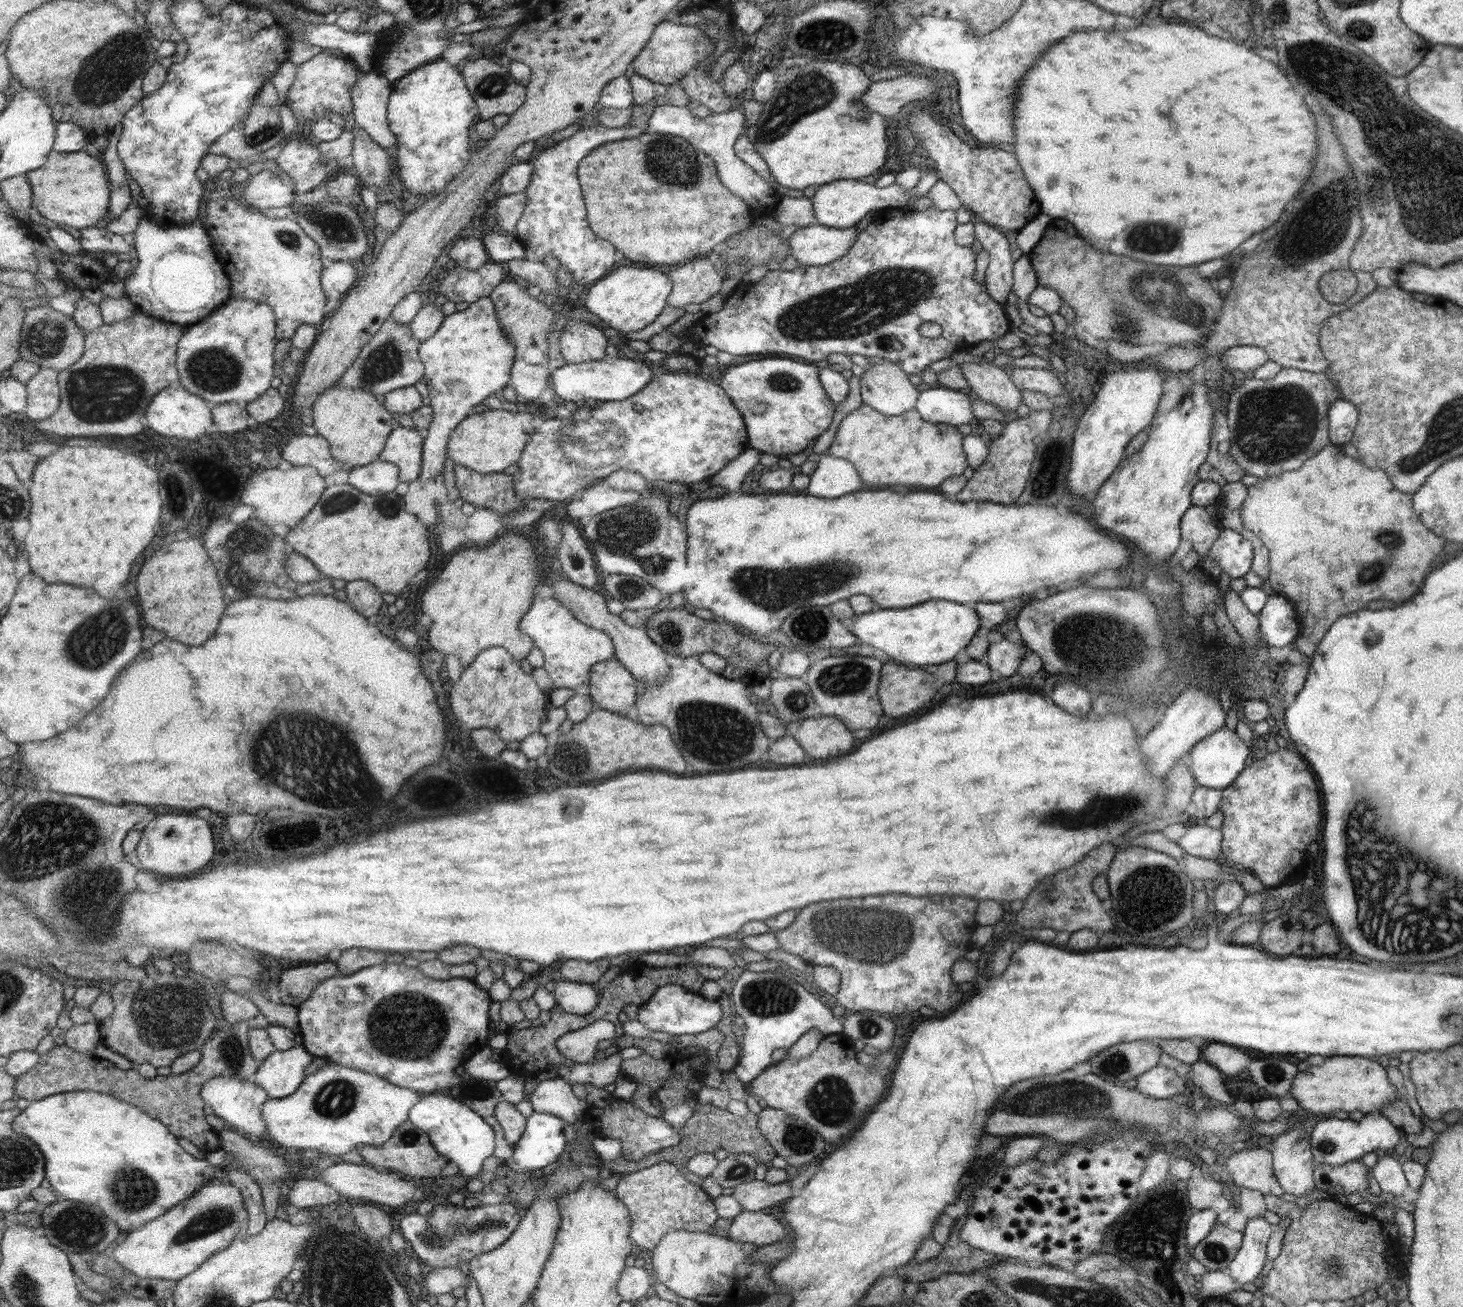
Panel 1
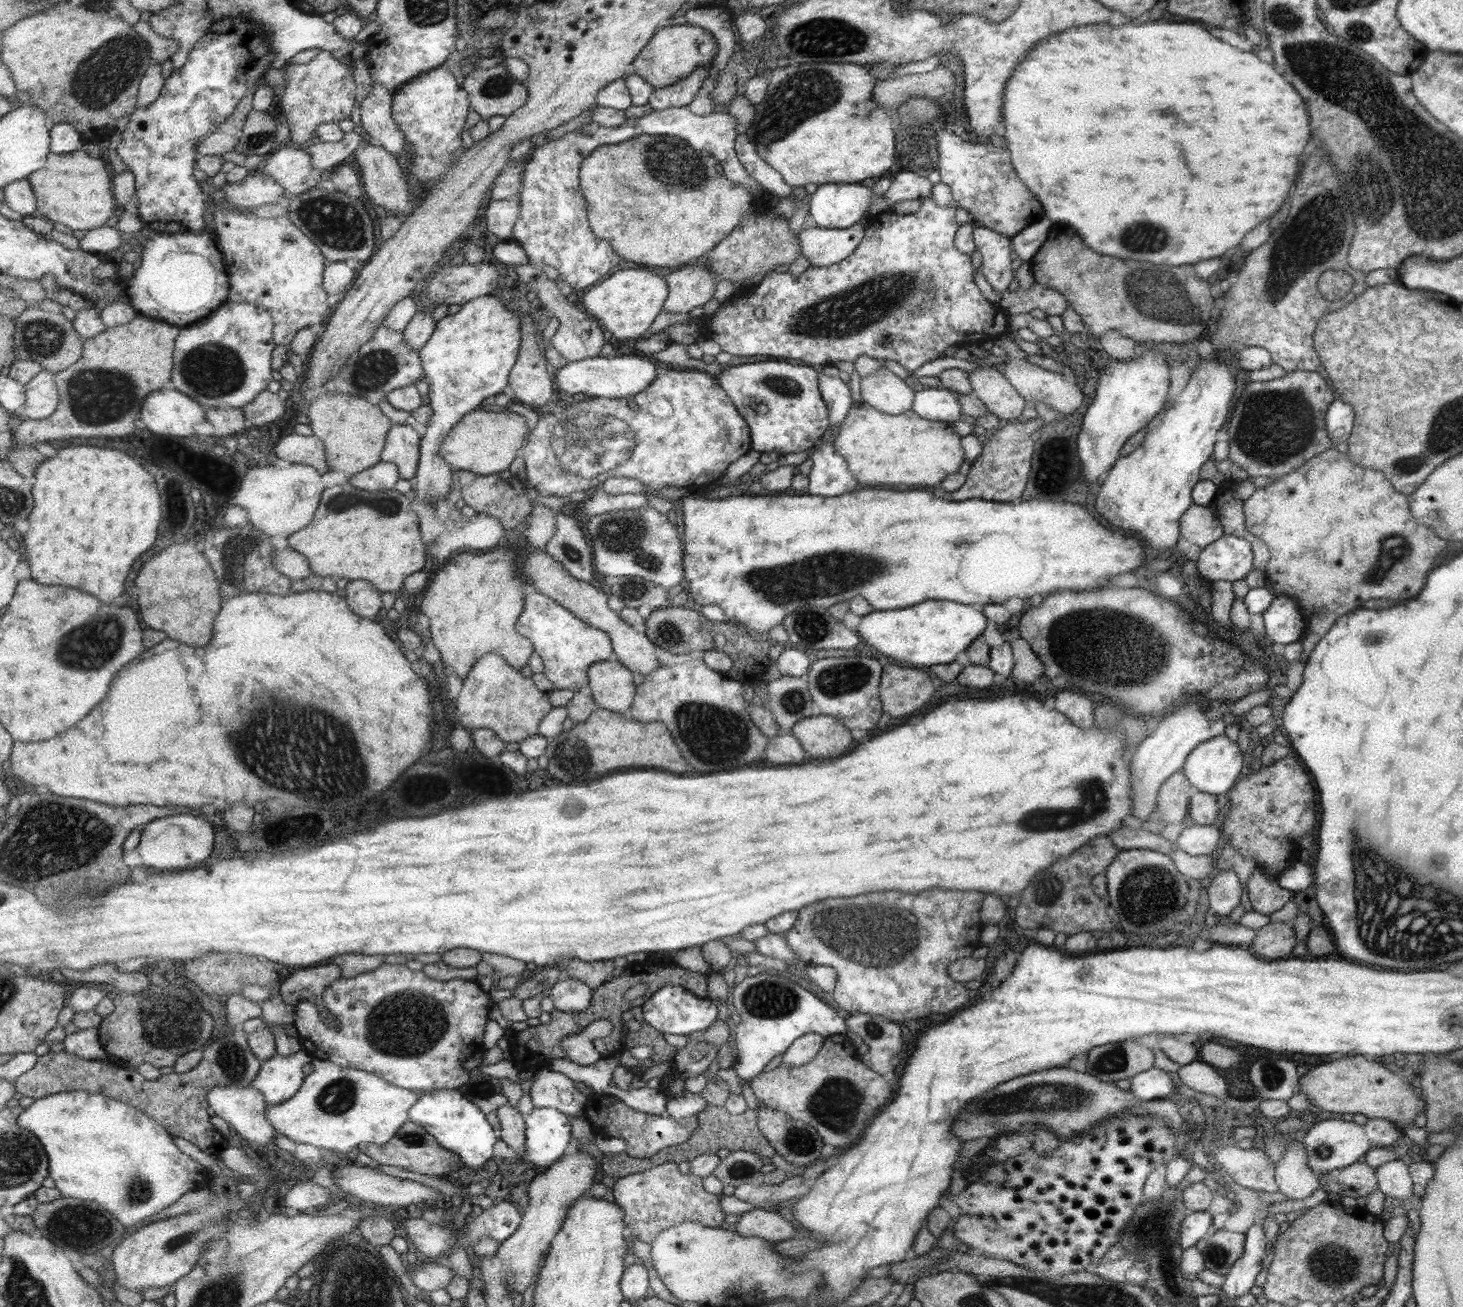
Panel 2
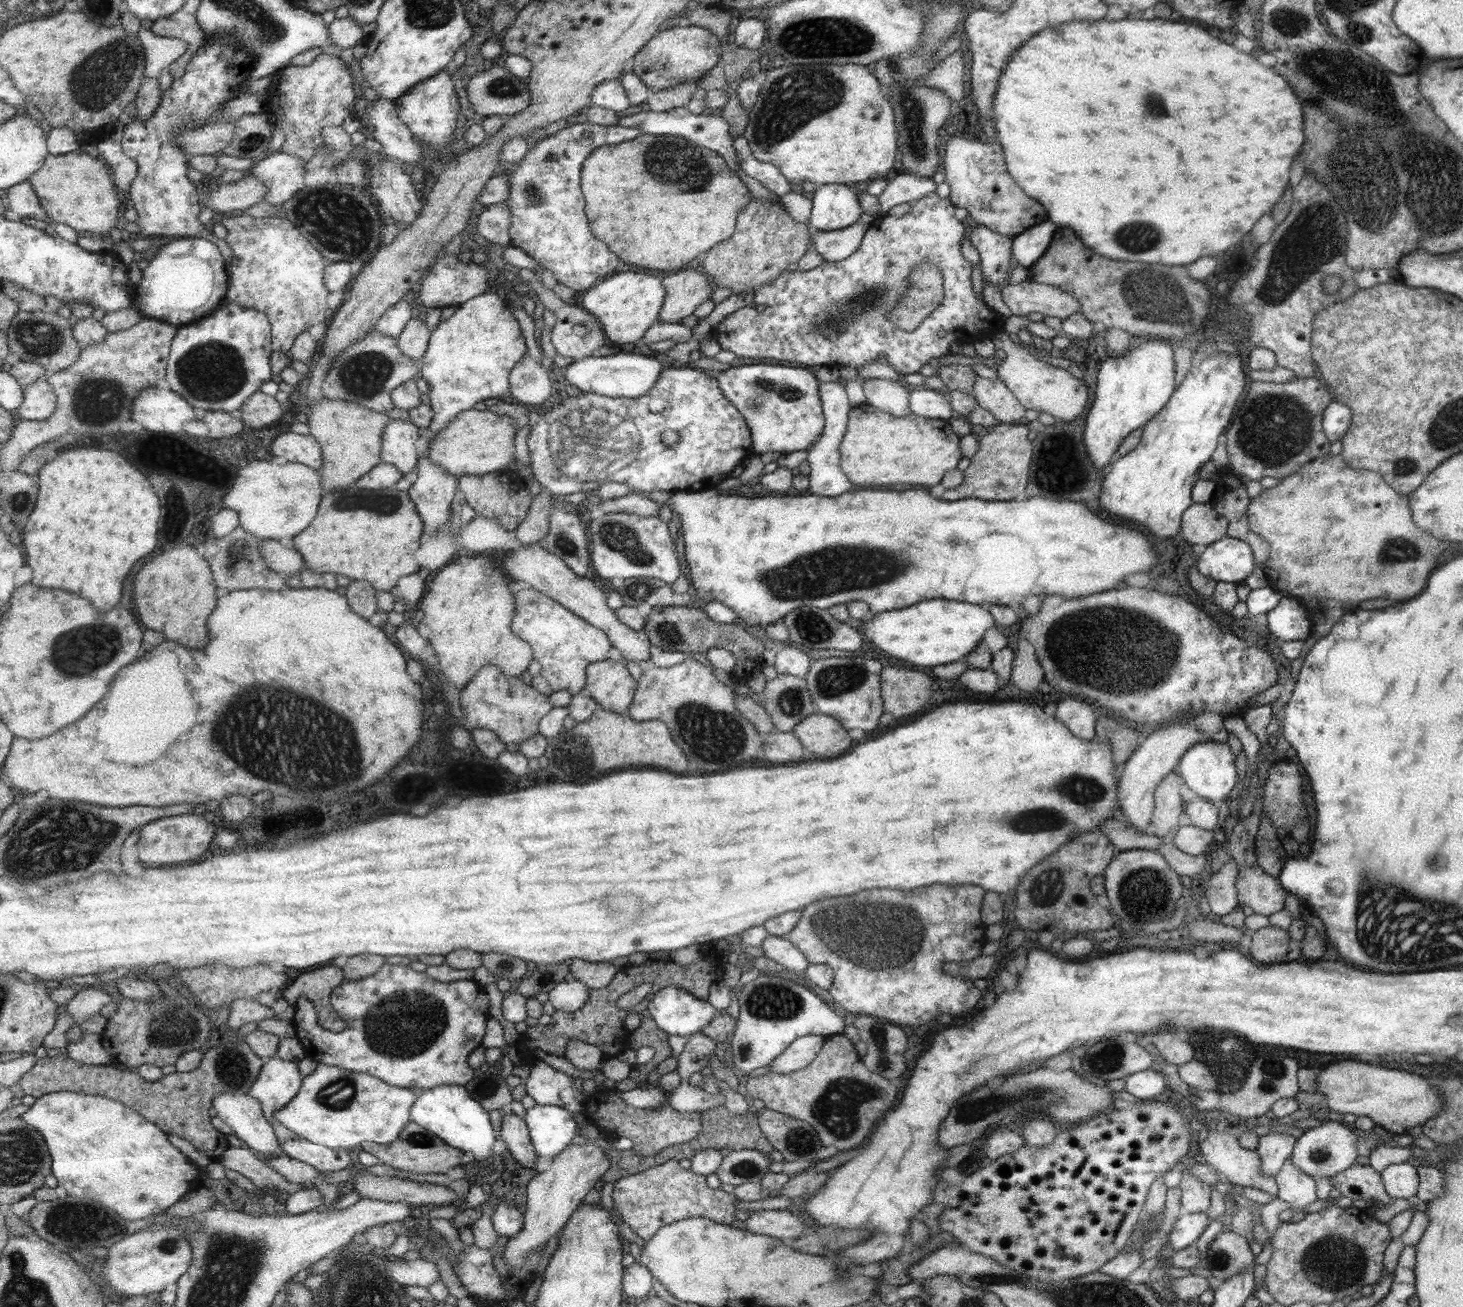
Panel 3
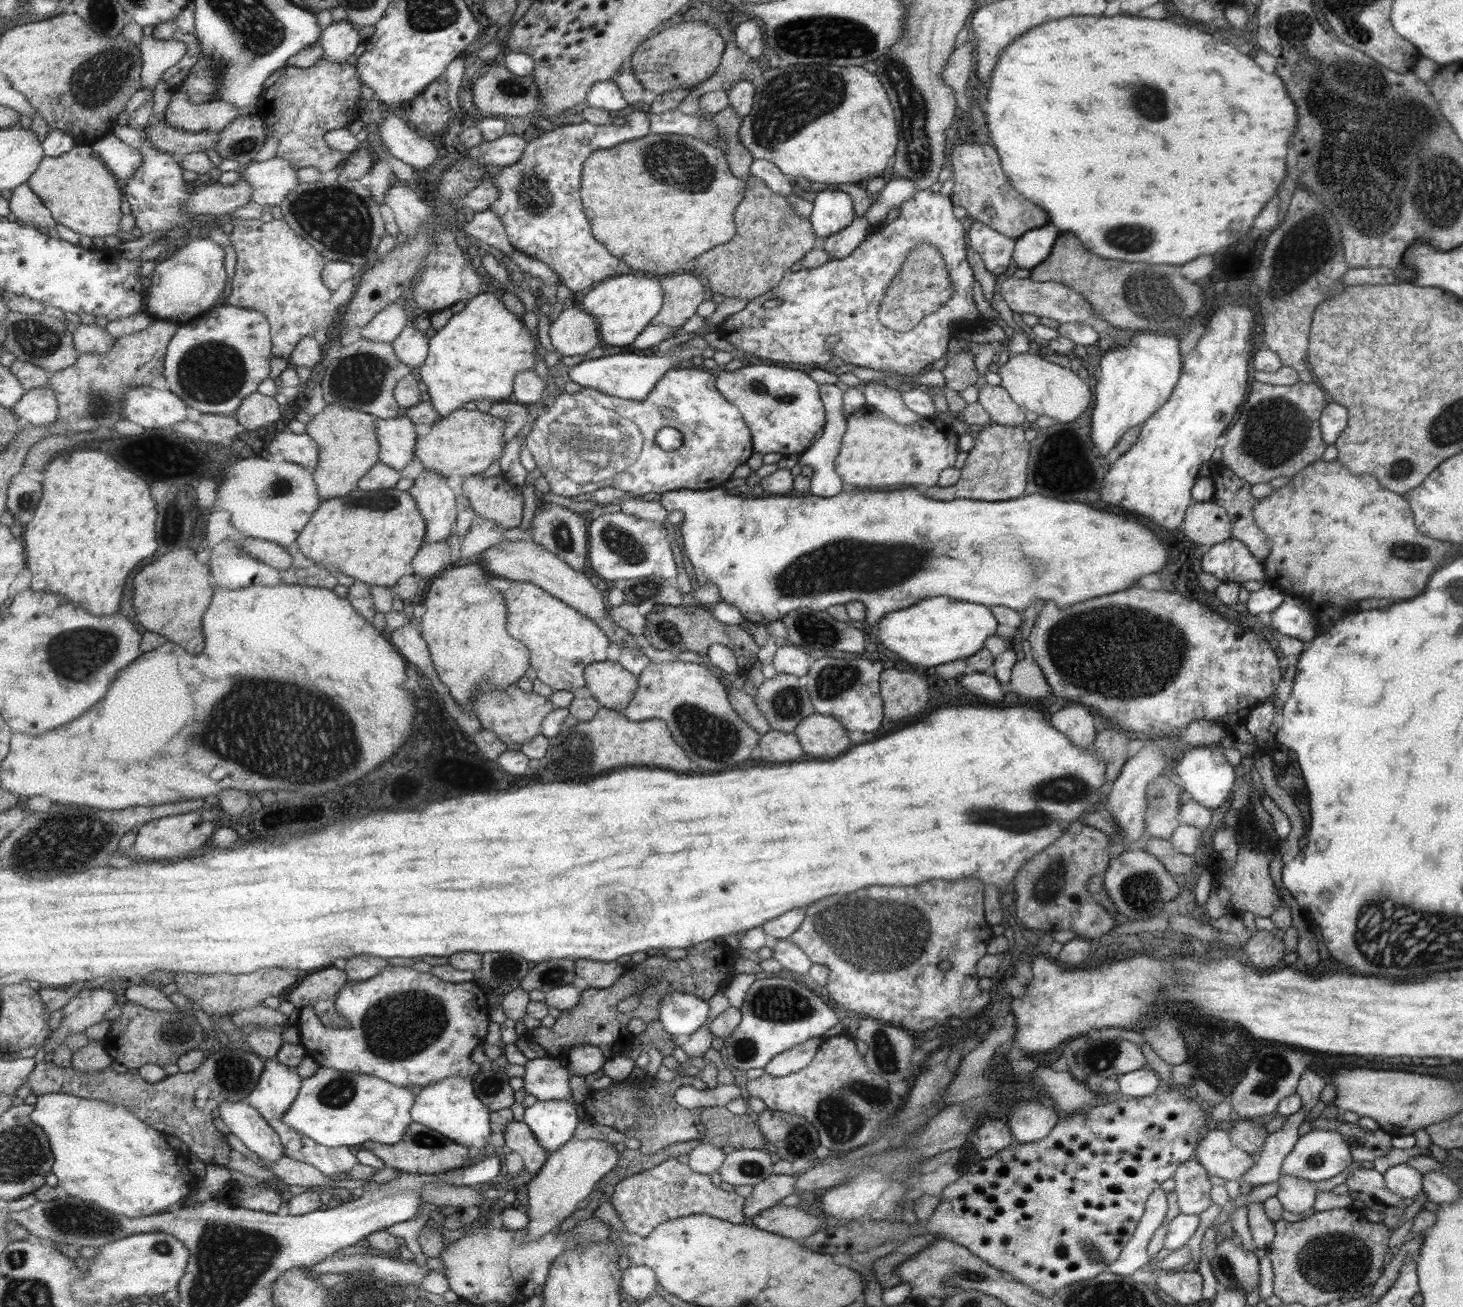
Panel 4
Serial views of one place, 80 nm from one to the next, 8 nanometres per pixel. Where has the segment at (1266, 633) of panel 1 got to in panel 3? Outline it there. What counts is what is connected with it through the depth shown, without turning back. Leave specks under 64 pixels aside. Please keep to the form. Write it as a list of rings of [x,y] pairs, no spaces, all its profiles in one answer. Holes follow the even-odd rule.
[[[1281,597],[1278,603],[1269,612],[1265,613],[1268,631],[1275,636],[1278,642],[1304,641],[1312,630],[1312,619],[1302,603],[1295,598]]]

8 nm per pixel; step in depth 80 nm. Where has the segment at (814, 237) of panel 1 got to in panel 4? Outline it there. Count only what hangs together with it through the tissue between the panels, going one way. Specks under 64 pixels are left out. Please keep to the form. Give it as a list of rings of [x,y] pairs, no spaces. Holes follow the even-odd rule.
[[[862,215],[840,233],[820,240],[819,246],[831,259],[842,260],[849,257],[849,254],[852,254],[853,250],[856,250],[861,242],[864,242],[868,230],[867,219]]]

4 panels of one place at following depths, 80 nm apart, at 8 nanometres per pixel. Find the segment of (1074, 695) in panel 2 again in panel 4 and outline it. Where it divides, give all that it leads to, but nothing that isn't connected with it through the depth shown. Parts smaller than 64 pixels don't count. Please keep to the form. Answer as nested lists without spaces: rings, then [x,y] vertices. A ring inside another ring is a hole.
[[[1069,702],[1069,706],[1056,711],[1049,720],[1052,727],[1065,736],[1073,746],[1087,748],[1094,743],[1097,731],[1093,727],[1093,716],[1087,708]]]

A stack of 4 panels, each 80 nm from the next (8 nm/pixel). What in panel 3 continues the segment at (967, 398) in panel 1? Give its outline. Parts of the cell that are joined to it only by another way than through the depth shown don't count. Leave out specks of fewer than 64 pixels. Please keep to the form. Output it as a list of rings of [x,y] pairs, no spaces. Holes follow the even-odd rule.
[[[929,388],[911,391],[909,408],[911,413],[921,418],[949,421],[956,416],[948,401],[948,396],[943,396]]]

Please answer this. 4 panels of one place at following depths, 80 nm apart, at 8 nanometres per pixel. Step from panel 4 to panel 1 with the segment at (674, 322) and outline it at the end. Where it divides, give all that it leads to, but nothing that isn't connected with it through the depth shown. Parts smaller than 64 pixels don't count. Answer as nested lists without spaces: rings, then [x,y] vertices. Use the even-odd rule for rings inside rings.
[[[697,258],[669,272],[669,279],[674,285],[667,305],[683,309],[688,304],[701,304],[719,293],[723,278],[708,259]]]

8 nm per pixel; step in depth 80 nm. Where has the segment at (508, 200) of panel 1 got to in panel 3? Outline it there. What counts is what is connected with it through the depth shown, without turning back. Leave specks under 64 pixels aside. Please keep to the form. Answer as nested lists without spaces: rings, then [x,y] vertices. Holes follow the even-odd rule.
[[[507,201],[489,205],[479,210],[475,218],[476,231],[487,241],[495,243],[503,249],[511,248],[510,229],[512,220],[513,211]]]

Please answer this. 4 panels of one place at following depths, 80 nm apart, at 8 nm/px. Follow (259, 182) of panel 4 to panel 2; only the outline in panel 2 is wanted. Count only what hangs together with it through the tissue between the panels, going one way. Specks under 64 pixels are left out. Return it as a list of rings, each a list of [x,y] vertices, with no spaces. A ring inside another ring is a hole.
[[[287,143],[267,157],[259,170],[273,176],[286,188],[288,200],[311,190],[312,186],[315,186],[311,180],[312,176],[320,176],[322,179],[328,176],[313,169],[313,158],[307,149],[289,146]]]

